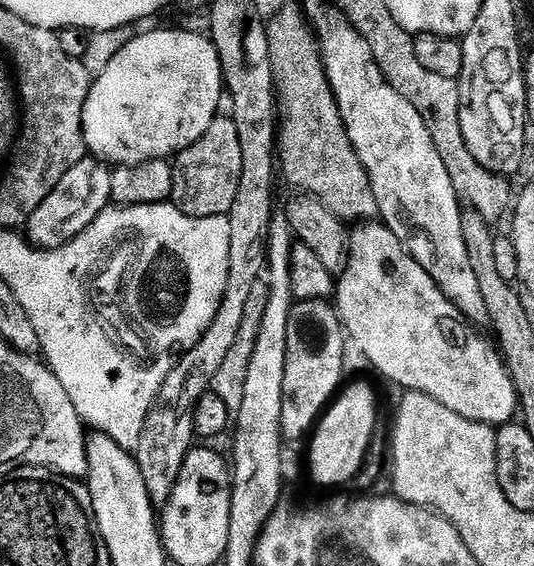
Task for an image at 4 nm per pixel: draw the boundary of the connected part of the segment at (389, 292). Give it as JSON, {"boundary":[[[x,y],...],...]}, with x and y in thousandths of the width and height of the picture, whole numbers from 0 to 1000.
{"boundary":[[[687,389],[667,399],[672,401],[655,408],[655,451],[648,477],[633,493],[631,511],[624,519],[625,539],[635,549],[635,567],[640,569],[648,595],[661,606],[663,617],[667,611],[695,638],[695,647],[706,659],[719,661],[728,673],[742,675],[747,682],[757,682],[753,686],[757,691],[779,689],[796,700],[811,700],[811,707],[833,714],[833,721],[841,721],[845,728],[856,728],[856,735],[871,735],[871,742],[904,746],[912,753],[929,756],[949,751],[966,737],[968,698],[961,671],[949,663],[949,641],[942,627],[921,606],[918,611],[912,604],[890,604],[888,594],[882,592],[880,580],[884,581],[884,578],[871,567],[869,555],[831,523],[822,504],[811,495],[811,488],[803,488],[803,481],[796,481],[796,473],[788,473],[788,466],[781,466],[781,459],[762,443],[755,426],[743,417],[736,417],[736,410],[717,398],[715,390]]]}

